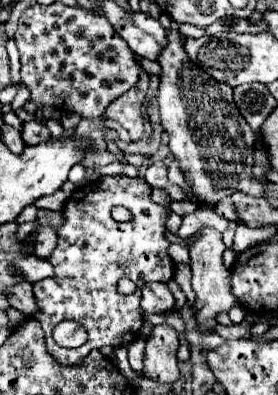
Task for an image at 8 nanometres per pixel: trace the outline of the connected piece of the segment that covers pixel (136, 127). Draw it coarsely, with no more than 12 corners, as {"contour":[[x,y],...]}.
{"contour":[[140,67],[138,83],[104,111],[128,129],[132,141],[144,137],[142,103],[150,77]]}

